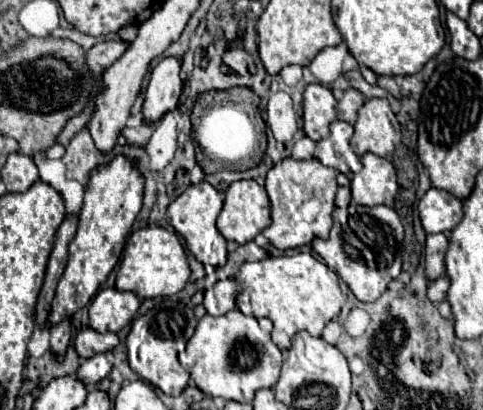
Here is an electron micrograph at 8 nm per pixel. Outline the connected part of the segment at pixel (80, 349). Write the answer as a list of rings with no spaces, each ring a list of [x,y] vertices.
[[[85,327],[85,329],[81,329],[77,333],[73,345],[75,345],[79,357],[89,359],[89,357],[93,357],[97,353],[107,353],[113,347],[117,347],[119,345],[119,337],[115,333],[105,333],[103,335],[103,333],[97,333],[91,327]]]

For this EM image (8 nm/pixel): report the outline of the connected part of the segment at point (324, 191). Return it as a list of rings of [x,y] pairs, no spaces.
[[[289,157],[273,165],[265,177],[265,189],[271,201],[271,225],[263,231],[263,235],[281,251],[309,245],[315,237],[327,239],[333,225],[331,213],[339,187],[335,177],[337,171],[321,165],[317,159],[297,161]]]

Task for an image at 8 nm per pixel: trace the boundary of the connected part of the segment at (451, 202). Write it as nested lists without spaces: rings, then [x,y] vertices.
[[[431,187],[417,207],[425,233],[445,233],[455,229],[463,217],[461,207],[461,201],[447,191]]]

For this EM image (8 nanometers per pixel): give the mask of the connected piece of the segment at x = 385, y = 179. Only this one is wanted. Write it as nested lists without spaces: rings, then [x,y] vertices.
[[[365,153],[361,157],[361,163],[363,169],[351,179],[353,201],[357,205],[367,205],[367,207],[375,205],[393,207],[395,193],[399,189],[393,163],[373,153]]]

